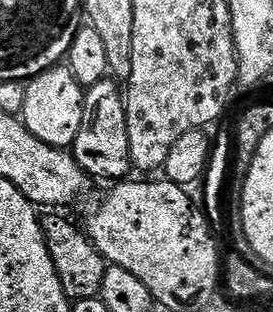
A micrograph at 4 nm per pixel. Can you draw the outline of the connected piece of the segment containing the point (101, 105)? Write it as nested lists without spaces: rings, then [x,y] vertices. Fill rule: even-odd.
[[[103,80],[89,87],[86,94],[84,120],[74,141],[72,153],[80,168],[86,171],[91,179],[122,180],[129,175],[126,173],[131,173],[128,116],[124,94],[117,81]]]

